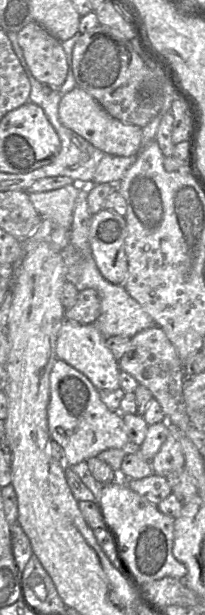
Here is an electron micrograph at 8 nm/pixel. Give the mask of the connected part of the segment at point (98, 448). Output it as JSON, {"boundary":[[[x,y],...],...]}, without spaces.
{"boundary":[[[57,359],[49,379],[50,402],[47,422],[50,438],[57,442],[64,452],[67,467],[97,457],[108,449],[130,449],[126,426],[119,412],[110,411],[101,401],[98,389],[81,372]]]}

